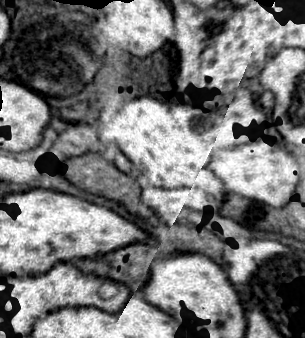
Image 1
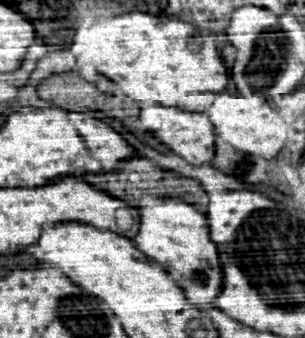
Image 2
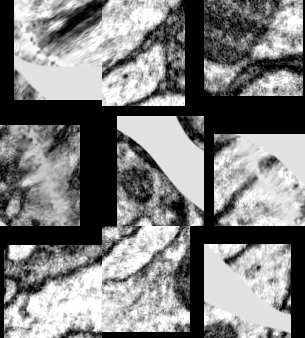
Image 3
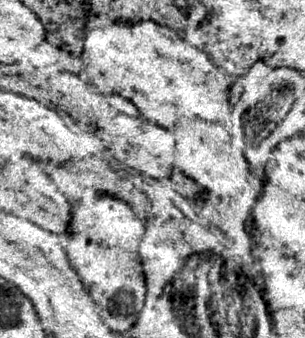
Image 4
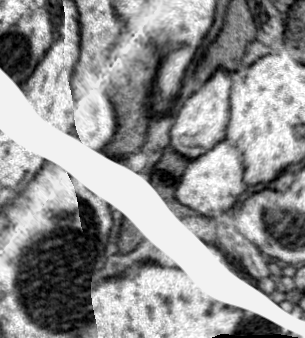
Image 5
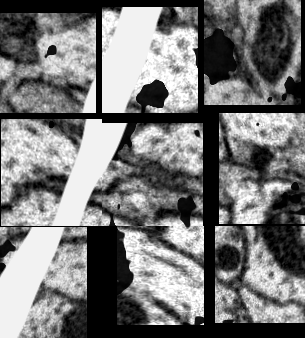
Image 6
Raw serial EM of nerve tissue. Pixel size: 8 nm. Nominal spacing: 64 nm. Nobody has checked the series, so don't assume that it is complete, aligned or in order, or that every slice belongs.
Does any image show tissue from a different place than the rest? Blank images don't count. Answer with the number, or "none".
3

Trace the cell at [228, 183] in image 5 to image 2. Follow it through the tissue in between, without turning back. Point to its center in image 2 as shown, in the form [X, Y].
[245, 121]

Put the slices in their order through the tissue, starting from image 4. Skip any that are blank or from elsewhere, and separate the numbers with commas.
4, 6, 2, 1, 5

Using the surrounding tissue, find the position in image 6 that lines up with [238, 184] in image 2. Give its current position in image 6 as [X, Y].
[263, 175]

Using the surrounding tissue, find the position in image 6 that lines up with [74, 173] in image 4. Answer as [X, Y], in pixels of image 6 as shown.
[114, 193]

